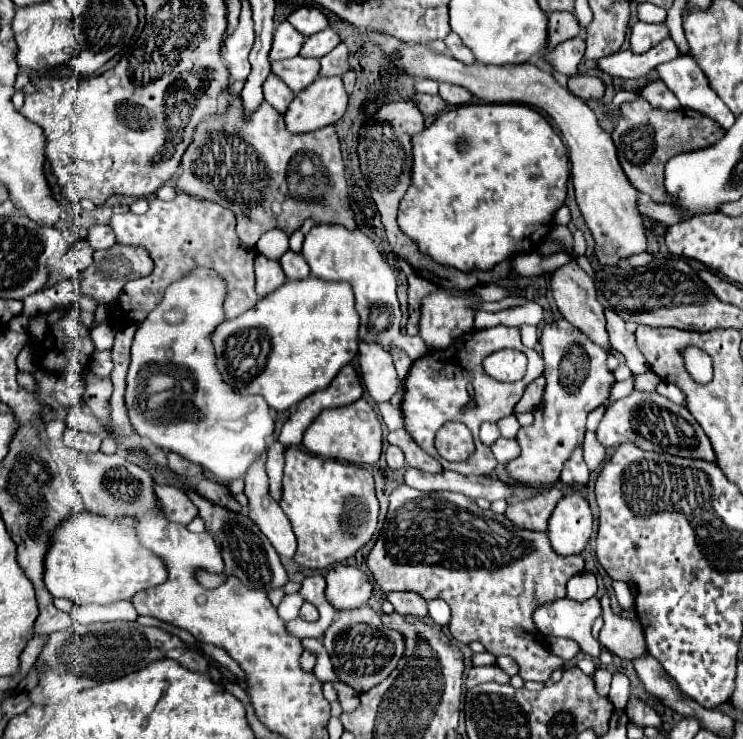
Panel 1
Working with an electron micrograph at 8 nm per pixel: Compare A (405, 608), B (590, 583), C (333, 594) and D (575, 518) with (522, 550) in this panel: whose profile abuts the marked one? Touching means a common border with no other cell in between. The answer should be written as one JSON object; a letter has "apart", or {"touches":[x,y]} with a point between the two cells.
{"A":{"touches":[409,591]},"B":{"touches":[570,578]},"C":{"touches":[371,578]},"D":{"touches":[557,552]}}

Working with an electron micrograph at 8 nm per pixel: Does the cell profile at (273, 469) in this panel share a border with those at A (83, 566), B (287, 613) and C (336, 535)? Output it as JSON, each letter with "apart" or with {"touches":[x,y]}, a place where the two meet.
{"A":"apart","B":"apart","C":{"touches":[282,475]}}

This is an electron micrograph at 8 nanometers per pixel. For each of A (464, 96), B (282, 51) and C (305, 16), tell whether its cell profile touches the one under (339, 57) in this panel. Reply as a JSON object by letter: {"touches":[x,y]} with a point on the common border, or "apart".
{"A":"apart","B":"apart","C":"apart"}

